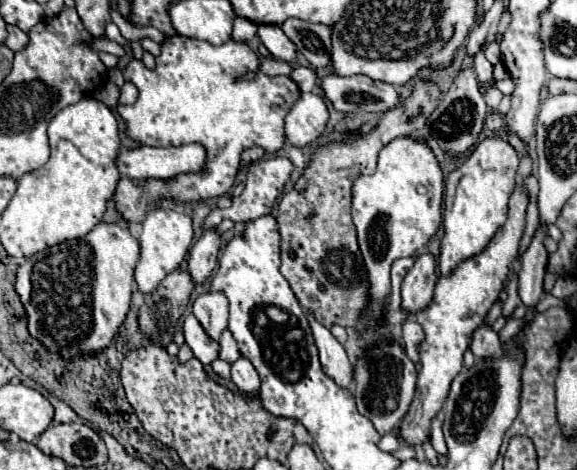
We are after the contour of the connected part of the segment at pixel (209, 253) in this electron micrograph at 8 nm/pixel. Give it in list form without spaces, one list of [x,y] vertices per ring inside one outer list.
[[[217,227],[207,229],[201,233],[201,237],[195,241],[189,253],[189,273],[195,283],[201,283],[209,277],[213,267],[217,265],[217,255],[221,251],[221,235]]]

